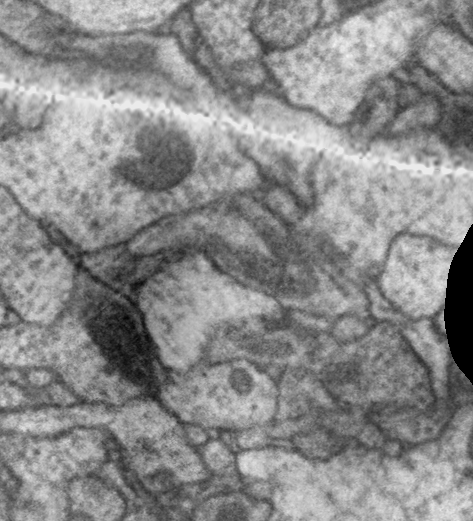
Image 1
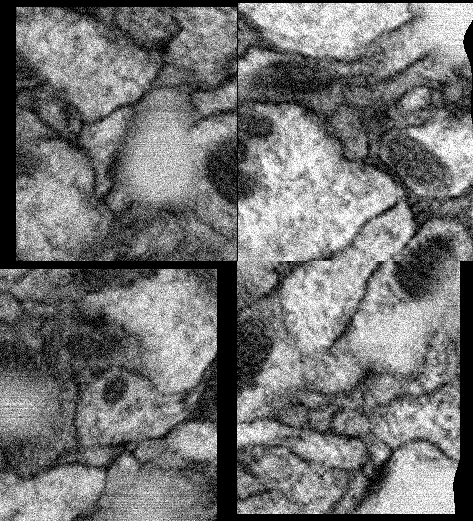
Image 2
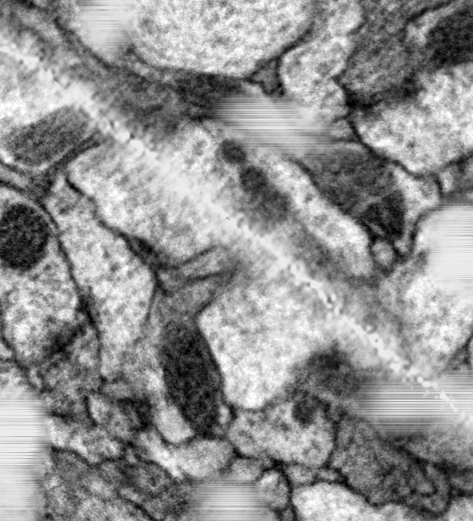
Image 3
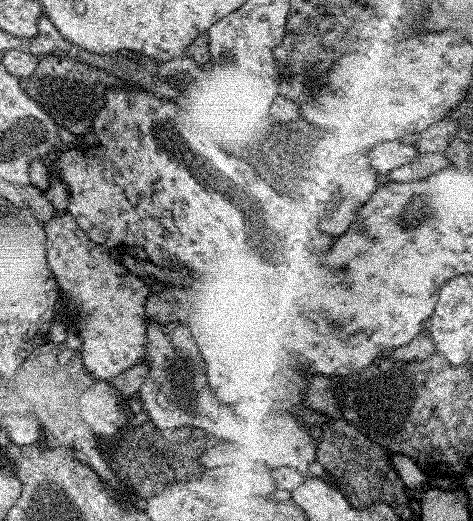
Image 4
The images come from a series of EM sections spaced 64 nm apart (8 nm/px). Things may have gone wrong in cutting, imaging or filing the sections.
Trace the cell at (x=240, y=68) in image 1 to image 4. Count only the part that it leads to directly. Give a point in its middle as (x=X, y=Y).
(x=283, y=110)

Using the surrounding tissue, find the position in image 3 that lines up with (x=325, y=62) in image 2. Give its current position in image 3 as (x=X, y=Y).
(x=191, y=75)

